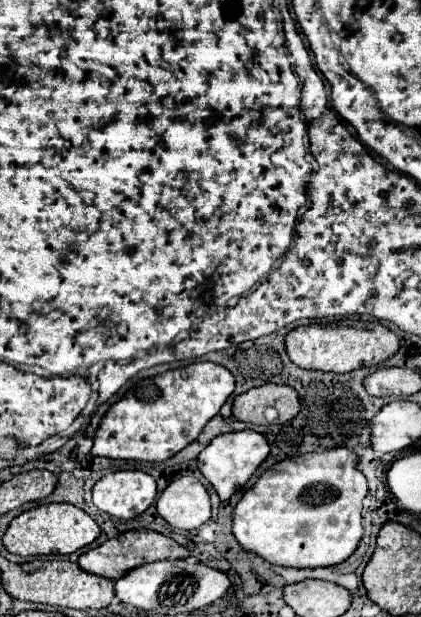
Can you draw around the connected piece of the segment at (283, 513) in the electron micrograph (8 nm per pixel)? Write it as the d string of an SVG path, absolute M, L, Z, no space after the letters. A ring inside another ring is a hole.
M345 446L285 458L259 476L233 516L233 534L247 550L271 564L291 568L335 566L347 560L361 536L361 502L367 496L367 478L357 468L359 456Z

